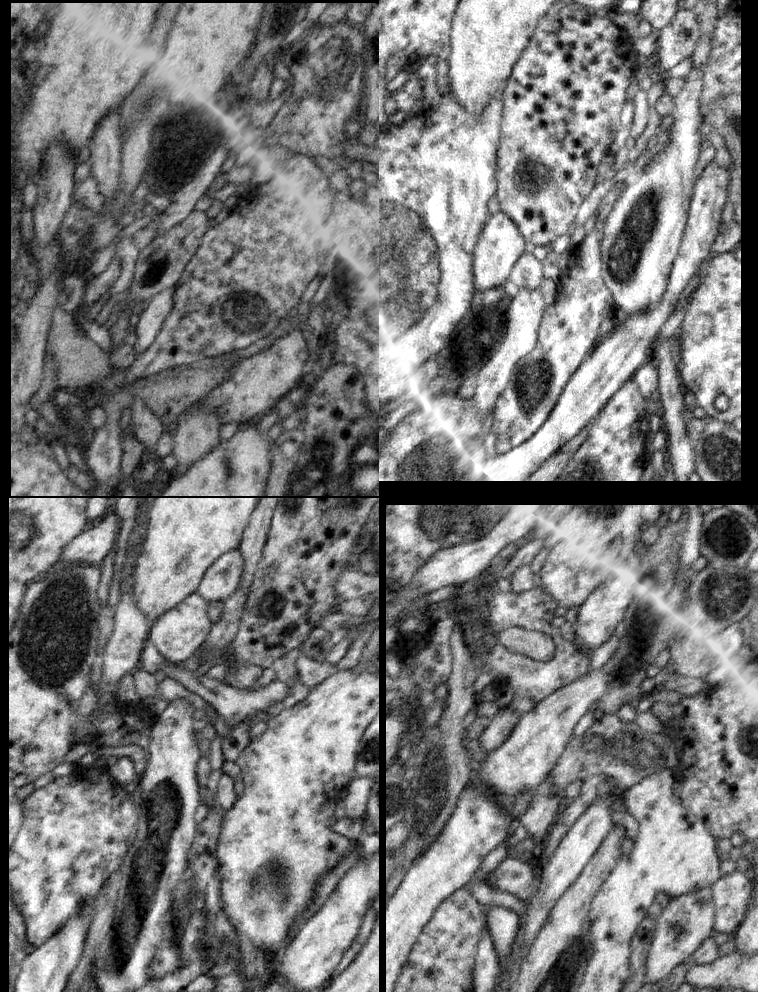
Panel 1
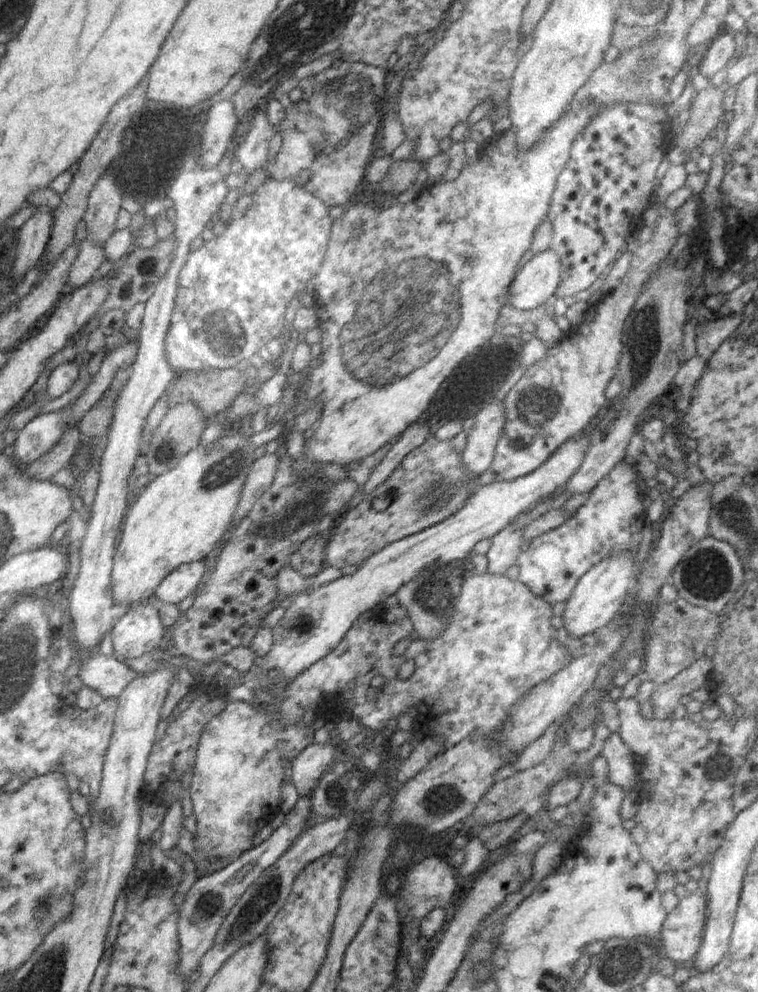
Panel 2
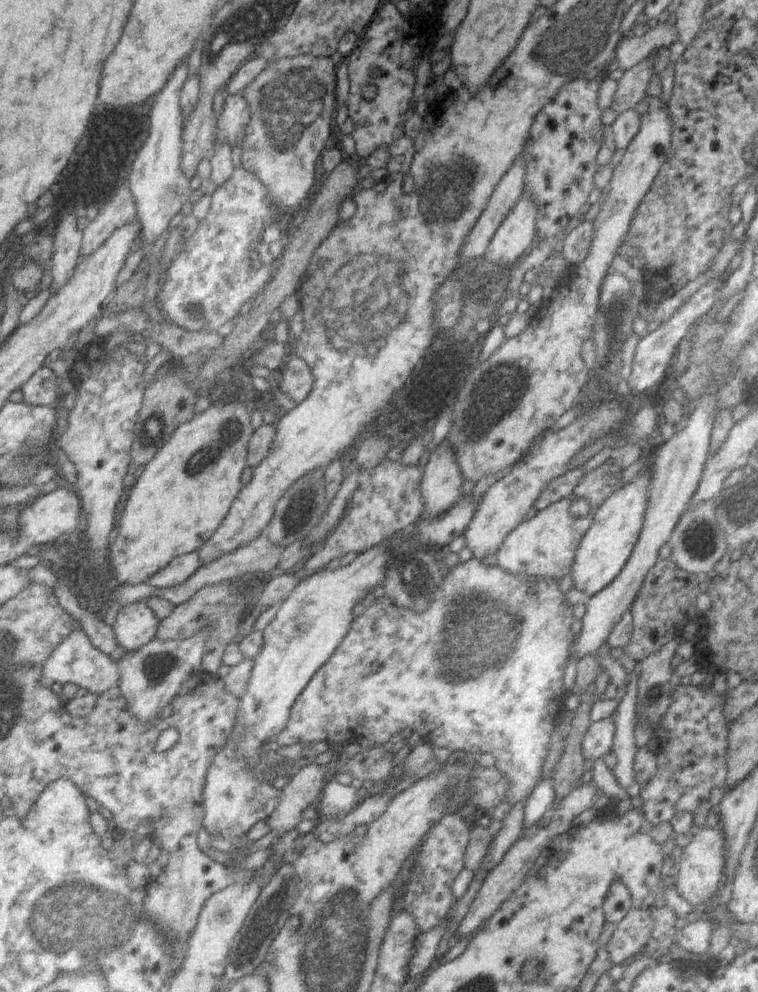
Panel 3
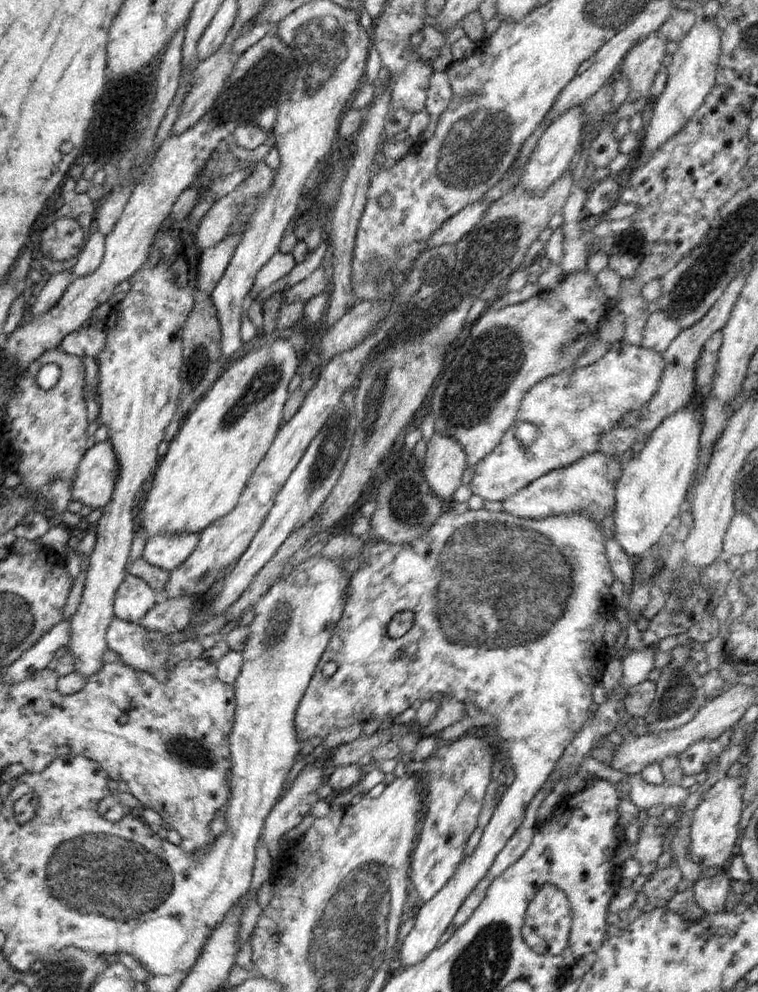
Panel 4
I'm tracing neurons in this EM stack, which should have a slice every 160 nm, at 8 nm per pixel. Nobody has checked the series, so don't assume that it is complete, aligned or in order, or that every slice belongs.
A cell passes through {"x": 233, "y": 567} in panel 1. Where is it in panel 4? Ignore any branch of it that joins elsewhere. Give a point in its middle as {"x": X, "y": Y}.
{"x": 168, "y": 552}

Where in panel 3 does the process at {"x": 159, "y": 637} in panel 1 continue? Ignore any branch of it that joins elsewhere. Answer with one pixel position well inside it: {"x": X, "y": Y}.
{"x": 137, "y": 626}

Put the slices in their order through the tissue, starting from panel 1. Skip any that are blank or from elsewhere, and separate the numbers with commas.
1, 2, 3, 4

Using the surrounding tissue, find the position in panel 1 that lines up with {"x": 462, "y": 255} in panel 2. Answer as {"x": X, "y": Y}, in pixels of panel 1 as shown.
{"x": 432, "y": 205}

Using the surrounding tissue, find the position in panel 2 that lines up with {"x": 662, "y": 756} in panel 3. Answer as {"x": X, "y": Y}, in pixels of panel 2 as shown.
{"x": 657, "y": 799}

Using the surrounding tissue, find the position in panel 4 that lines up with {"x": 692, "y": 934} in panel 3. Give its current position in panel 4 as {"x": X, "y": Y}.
{"x": 700, "y": 894}

